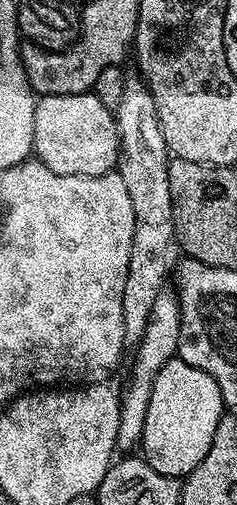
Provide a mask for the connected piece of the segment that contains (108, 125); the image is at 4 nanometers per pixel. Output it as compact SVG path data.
M94 91L81 94L53 94L39 96L35 101L33 114L33 149L34 159L37 159L58 176L103 176L116 167L119 156L118 126L112 109L102 104L95 97Z

